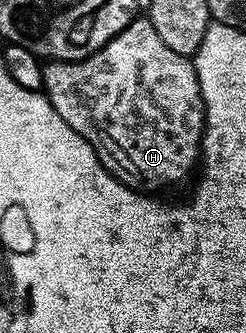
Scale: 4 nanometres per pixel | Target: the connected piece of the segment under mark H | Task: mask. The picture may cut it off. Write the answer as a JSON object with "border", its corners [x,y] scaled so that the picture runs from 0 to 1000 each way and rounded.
{"border":[[[557,48],[480,108],[313,186],[175,189],[175,279],[203,312],[390,447],[398,480],[496,553],[573,577],[683,571],[764,535],[821,462],[829,420],[829,291],[793,195],[752,165],[675,144],[598,48]]]}

